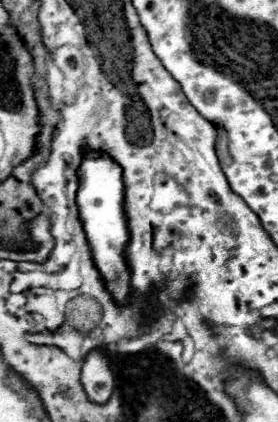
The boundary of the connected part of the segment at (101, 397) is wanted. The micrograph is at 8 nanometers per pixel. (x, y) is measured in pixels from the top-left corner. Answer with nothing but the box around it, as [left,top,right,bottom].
[82,351,114,403]

